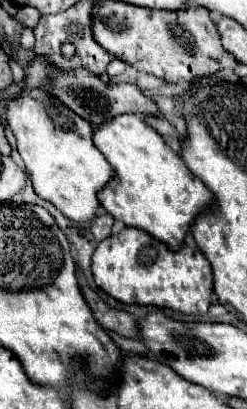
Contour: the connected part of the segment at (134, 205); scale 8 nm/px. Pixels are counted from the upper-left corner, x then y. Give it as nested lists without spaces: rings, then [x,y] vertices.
[[[122,114],[94,130],[94,146],[114,168],[112,182],[100,192],[100,206],[112,218],[150,232],[172,250],[182,244],[192,220],[212,202],[210,190],[196,178],[182,158],[138,114]]]

